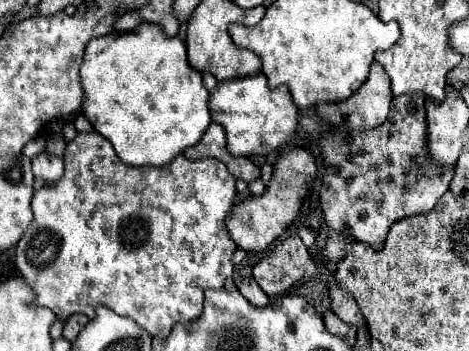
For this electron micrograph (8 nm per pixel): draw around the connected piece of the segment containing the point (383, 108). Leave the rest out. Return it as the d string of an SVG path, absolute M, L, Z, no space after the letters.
M378 63L370 65L370 75L366 79L366 83L348 99L338 101L338 103L324 103L316 107L316 113L336 125L336 127L348 127L348 129L374 129L378 125L382 125L388 117L390 111L390 101L392 101L392 91L388 89L388 79L386 73L382 71L382 67L378 67Z

